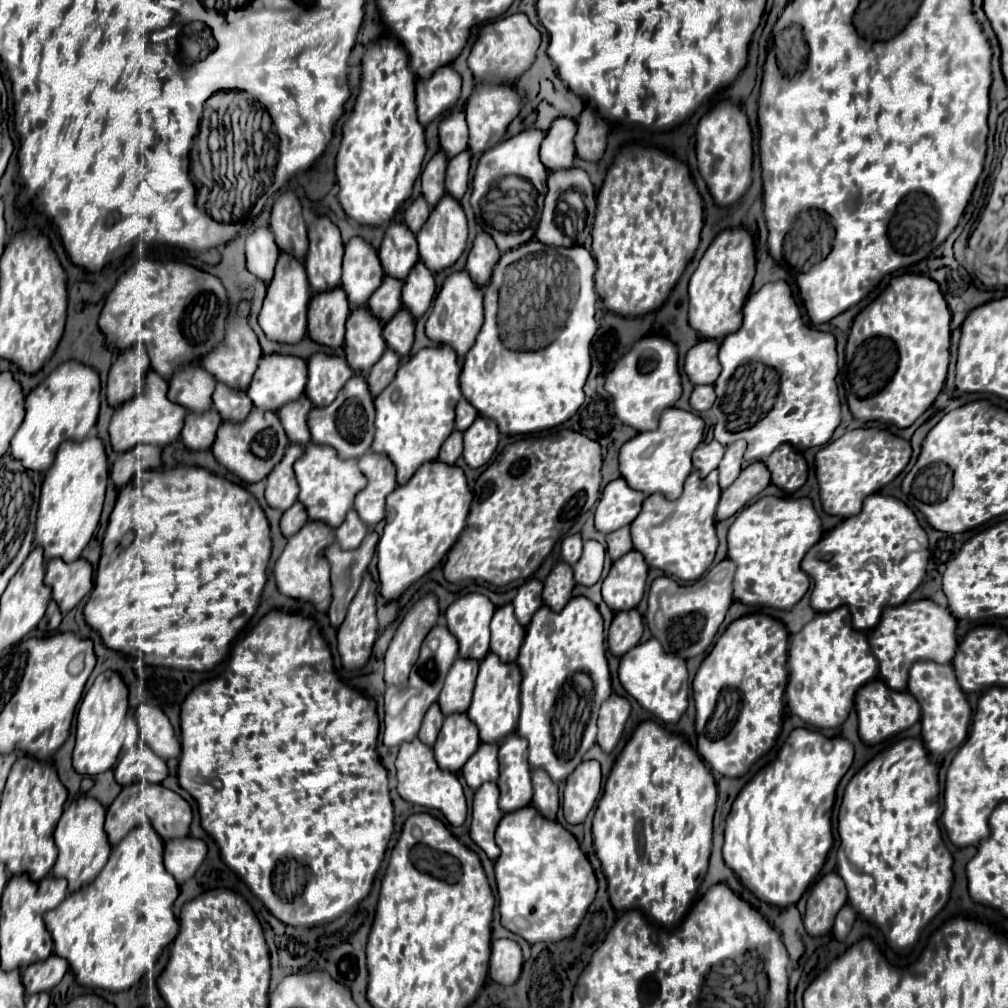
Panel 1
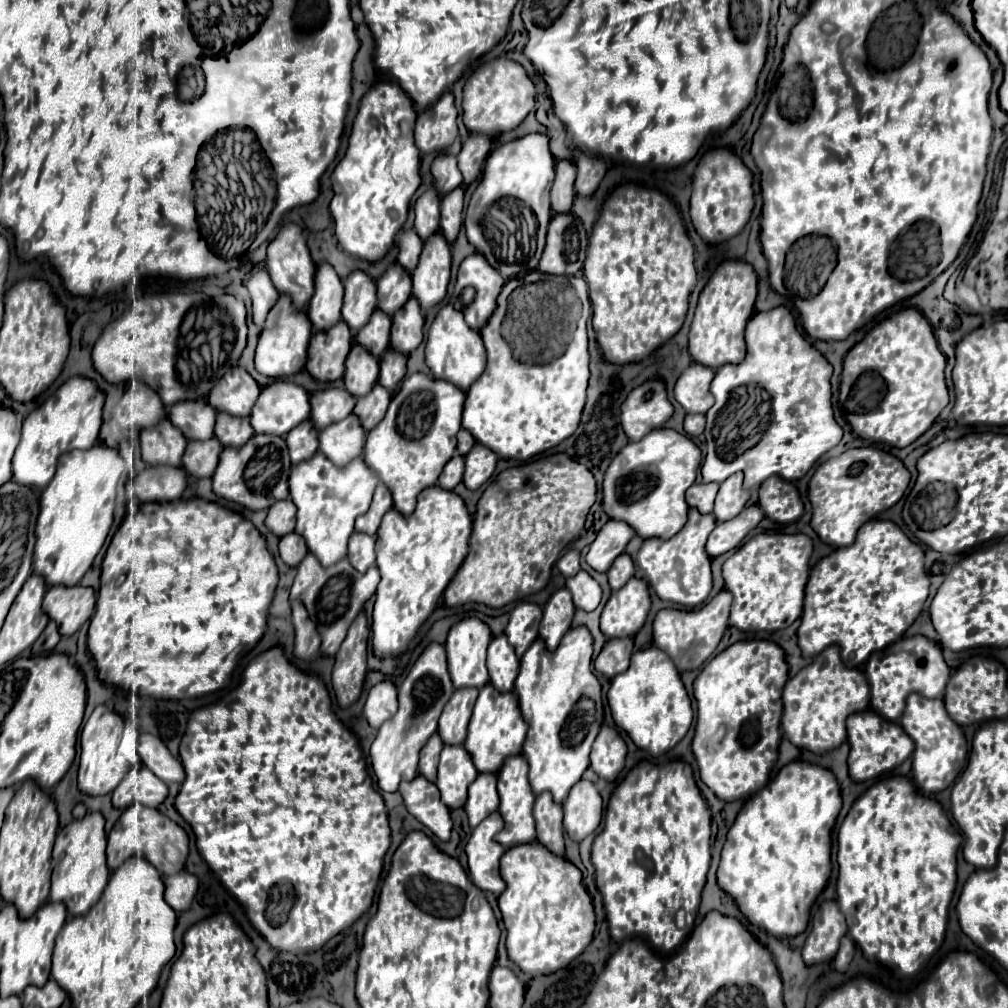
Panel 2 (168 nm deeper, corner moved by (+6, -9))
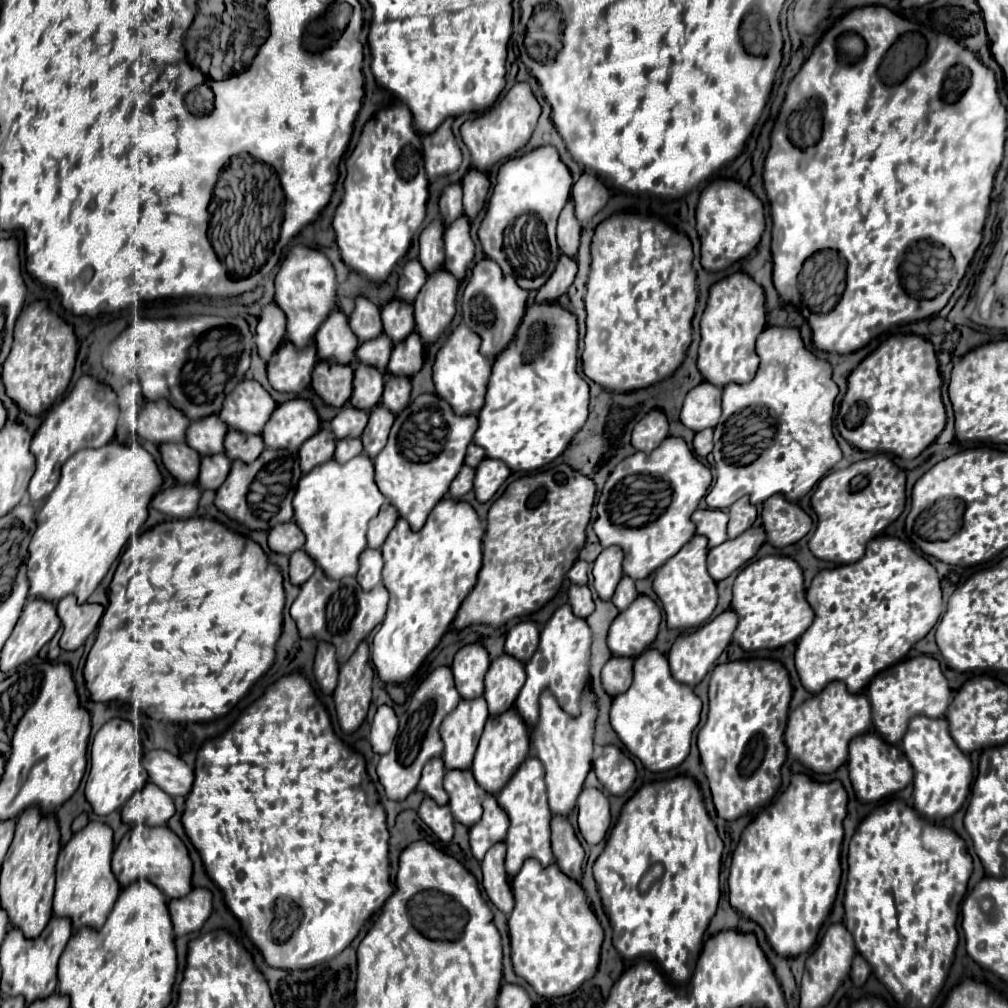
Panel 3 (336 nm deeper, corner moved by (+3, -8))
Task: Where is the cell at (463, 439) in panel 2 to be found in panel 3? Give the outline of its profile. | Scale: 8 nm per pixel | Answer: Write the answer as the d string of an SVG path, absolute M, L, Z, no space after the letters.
M472 442L472 444L468 446L468 452L466 452L466 464L470 464L472 468L476 468L478 462L480 462L484 456L486 456L484 448L482 448L482 446L476 446L476 444Z

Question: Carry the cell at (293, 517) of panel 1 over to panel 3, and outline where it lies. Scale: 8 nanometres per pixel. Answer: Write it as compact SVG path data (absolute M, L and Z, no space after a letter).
M296 550L290 554L290 580L292 580L292 584L296 584L296 586L304 584L312 576L314 568L316 568L316 562L304 550Z

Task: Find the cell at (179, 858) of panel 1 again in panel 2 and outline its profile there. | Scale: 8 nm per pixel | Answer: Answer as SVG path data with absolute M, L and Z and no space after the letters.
M181 871L177 875L165 877L165 901L175 909L175 913L183 913L191 907L193 897L197 893L197 877L189 871Z

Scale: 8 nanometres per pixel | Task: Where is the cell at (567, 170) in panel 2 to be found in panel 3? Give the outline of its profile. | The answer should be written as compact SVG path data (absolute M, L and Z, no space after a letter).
M568 200L560 212L560 218L558 218L560 252L566 252L568 256L576 256L576 250L580 246L580 230L582 230L582 226L574 214L574 202Z

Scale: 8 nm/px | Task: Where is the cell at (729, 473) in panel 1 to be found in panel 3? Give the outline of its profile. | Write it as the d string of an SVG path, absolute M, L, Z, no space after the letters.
M748 496L738 498L730 508L728 508L728 538L738 536L738 532L744 532L750 528L750 524L756 522L756 506L750 504Z

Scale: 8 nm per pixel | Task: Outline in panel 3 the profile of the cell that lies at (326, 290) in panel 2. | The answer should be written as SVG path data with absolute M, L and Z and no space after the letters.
M340 308L332 310L316 332L318 358L334 362L354 362L354 350L358 348L358 338L348 326L348 318Z

